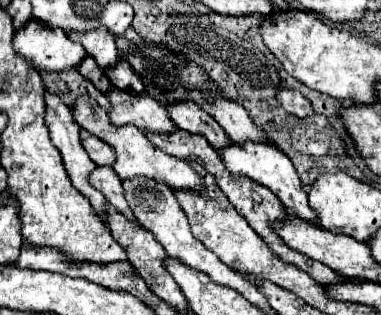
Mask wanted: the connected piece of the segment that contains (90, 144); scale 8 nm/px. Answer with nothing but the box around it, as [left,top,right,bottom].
[81,130,115,166]

